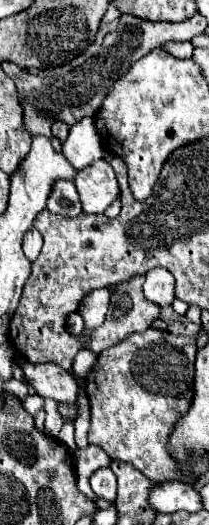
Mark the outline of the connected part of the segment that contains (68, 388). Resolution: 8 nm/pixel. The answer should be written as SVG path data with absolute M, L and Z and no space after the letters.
M22 359L18 363L22 365L24 375L34 385L40 397L50 397L58 403L74 403L78 399L80 387L78 387L78 381L70 375L70 371L54 363L34 365Z

